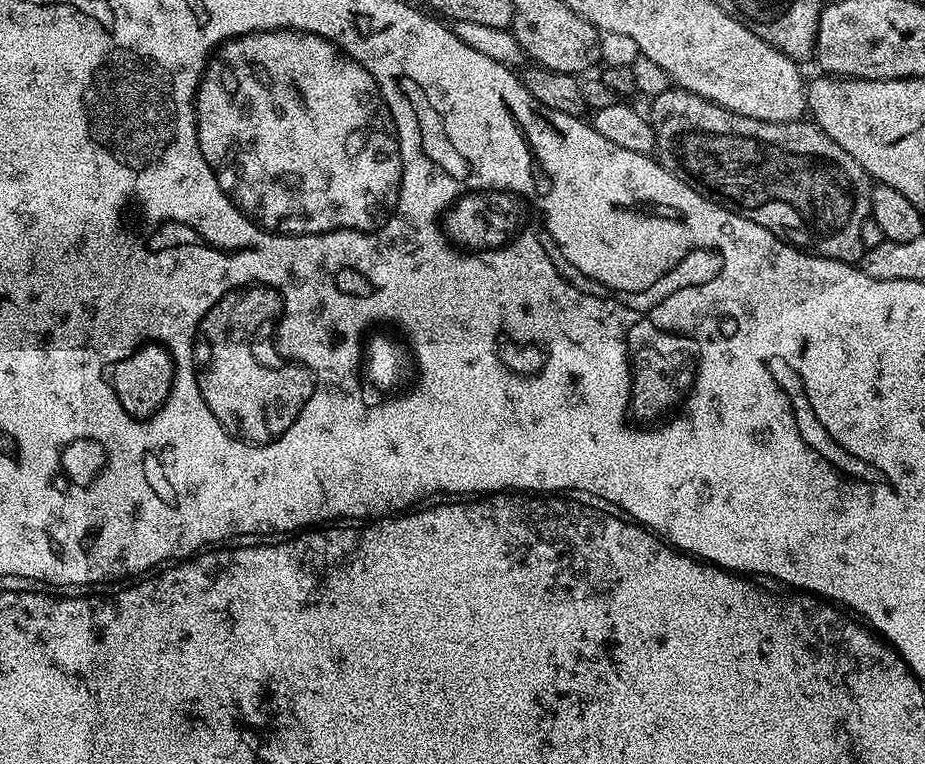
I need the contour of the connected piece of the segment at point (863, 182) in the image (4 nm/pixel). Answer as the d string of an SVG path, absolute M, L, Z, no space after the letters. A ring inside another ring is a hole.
M675 86L666 89L662 94L651 97L650 104L652 104L650 119L652 129L656 135L656 151L654 156L665 170L670 174L674 174L674 178L686 182L695 192L704 193L708 199L713 200L715 204L721 204L726 210L730 210L750 222L758 222L758 226L770 230L775 236L779 236L781 240L786 240L789 244L794 244L801 250L807 250L809 253L817 256L824 256L827 260L840 260L843 264L855 265L859 261L862 255L862 245L860 242L862 222L870 219L874 184L867 170L858 162L854 162L854 158L850 158L850 154L846 154L846 150L842 150L842 146L838 146L838 142L834 142L822 129L816 127L815 123L807 122L808 124L804 124L805 121L803 119L791 120L790 122L766 122L758 118L746 118L736 112L726 110L721 104L710 102L704 96L687 92L686 89ZM772 156L789 156L792 160L816 160L816 164L832 164L832 168L836 168L836 164L840 164L840 160L844 160L844 164L848 164L848 168L852 168L852 172L848 173L852 176L852 196L844 196L844 200L840 200L840 192L828 192L828 188L820 188L820 184L796 184L796 180L788 180L788 176L792 176L792 172L772 172L772 168L764 168L764 165L769 160L772 160Z

